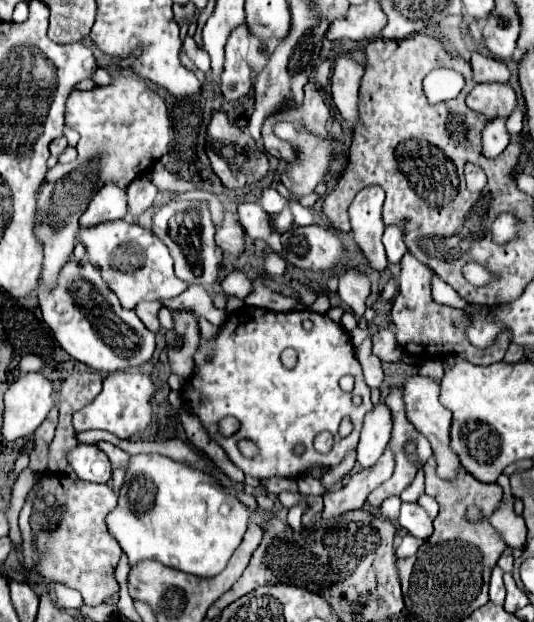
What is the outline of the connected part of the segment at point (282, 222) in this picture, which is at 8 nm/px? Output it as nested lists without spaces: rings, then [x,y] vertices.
[[[284,208],[278,216],[276,216],[276,220],[274,220],[274,226],[276,226],[276,232],[286,232],[290,226],[292,226],[292,220],[294,220],[294,216],[292,216],[292,212],[288,210],[288,208]]]

